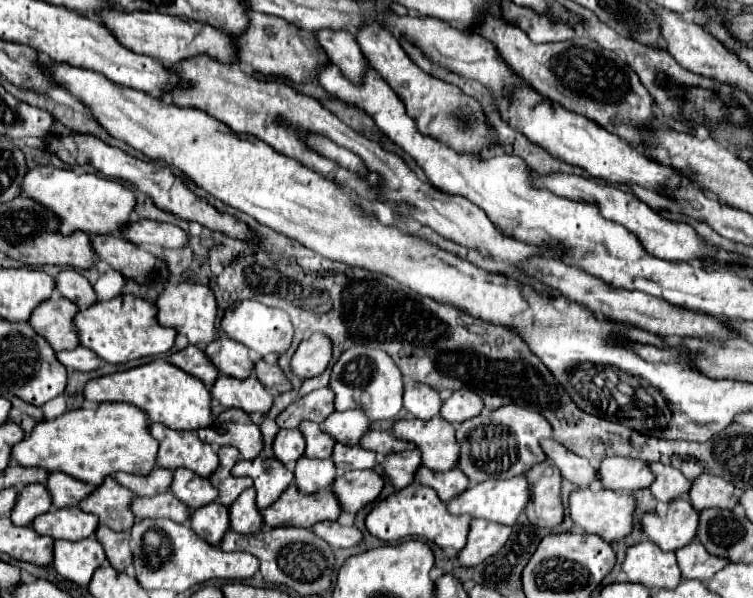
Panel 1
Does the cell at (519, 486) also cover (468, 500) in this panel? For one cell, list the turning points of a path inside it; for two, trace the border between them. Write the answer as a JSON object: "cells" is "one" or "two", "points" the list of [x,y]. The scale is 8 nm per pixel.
{"cells":"one","points":[[501,496],[483,508]]}

